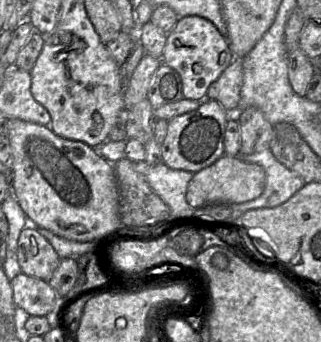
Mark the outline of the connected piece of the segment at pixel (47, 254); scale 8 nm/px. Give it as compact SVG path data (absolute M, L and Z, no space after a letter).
M26 226L20 233L16 251L21 273L49 281L60 263L60 257L37 227Z

